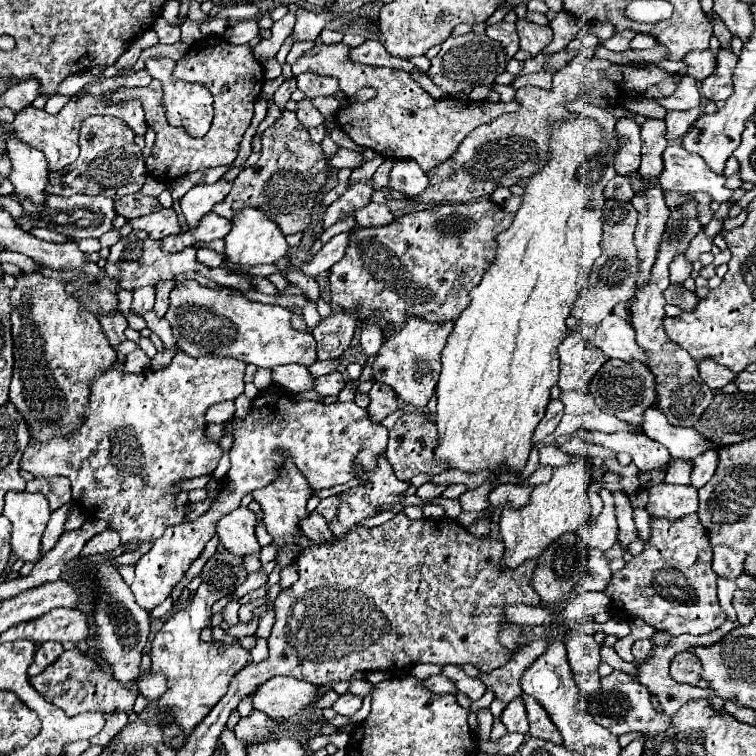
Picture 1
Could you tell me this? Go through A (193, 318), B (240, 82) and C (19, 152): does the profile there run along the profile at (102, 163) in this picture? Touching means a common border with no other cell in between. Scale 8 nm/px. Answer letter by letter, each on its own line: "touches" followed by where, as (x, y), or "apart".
A: apart
B: touches (145, 167)
C: touches (46, 184)

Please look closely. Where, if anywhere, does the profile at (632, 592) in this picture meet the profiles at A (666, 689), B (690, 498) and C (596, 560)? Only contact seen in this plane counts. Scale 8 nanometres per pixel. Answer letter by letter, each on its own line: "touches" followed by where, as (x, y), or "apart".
A: touches (699, 635)
B: touches (675, 519)
C: touches (609, 581)

